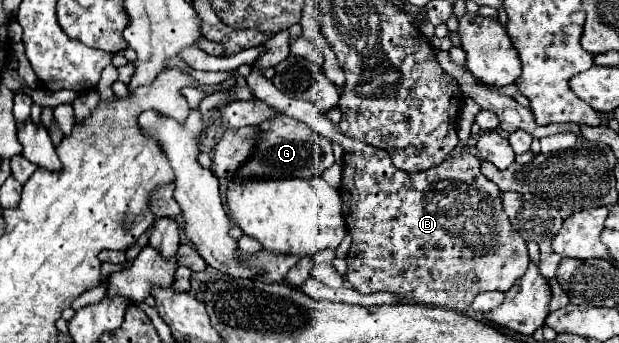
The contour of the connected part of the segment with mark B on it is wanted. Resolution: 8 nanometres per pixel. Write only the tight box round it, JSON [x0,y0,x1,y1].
[248,64,530,312]

